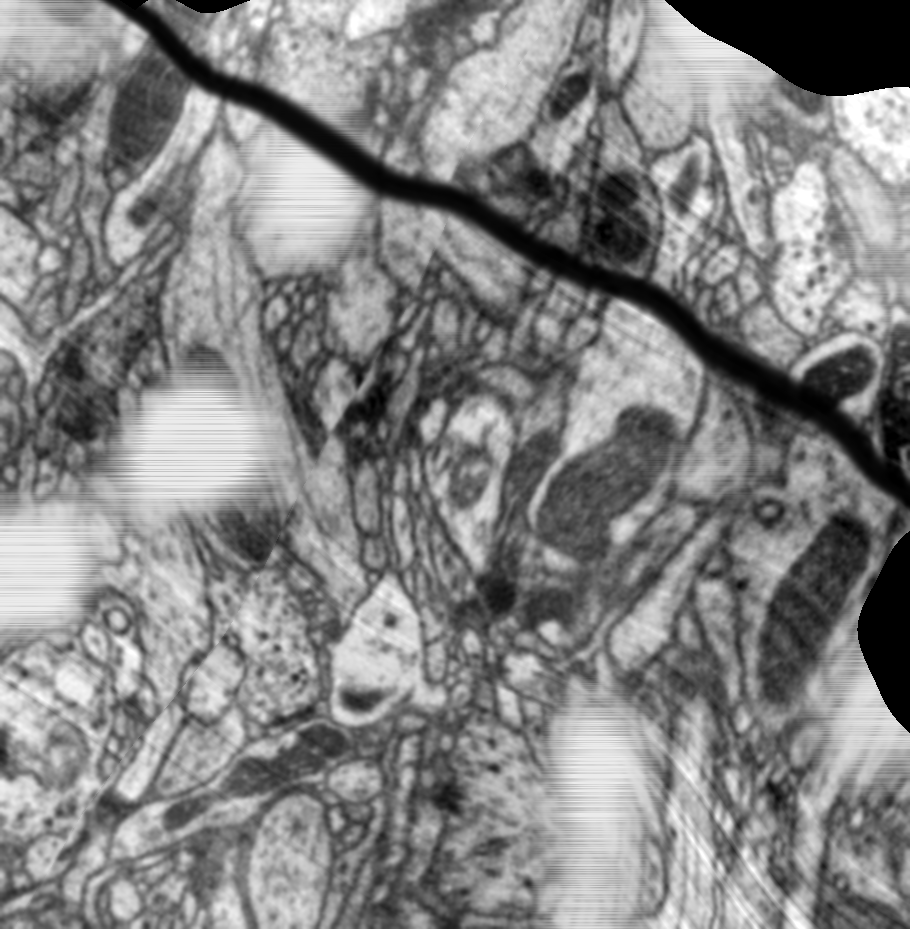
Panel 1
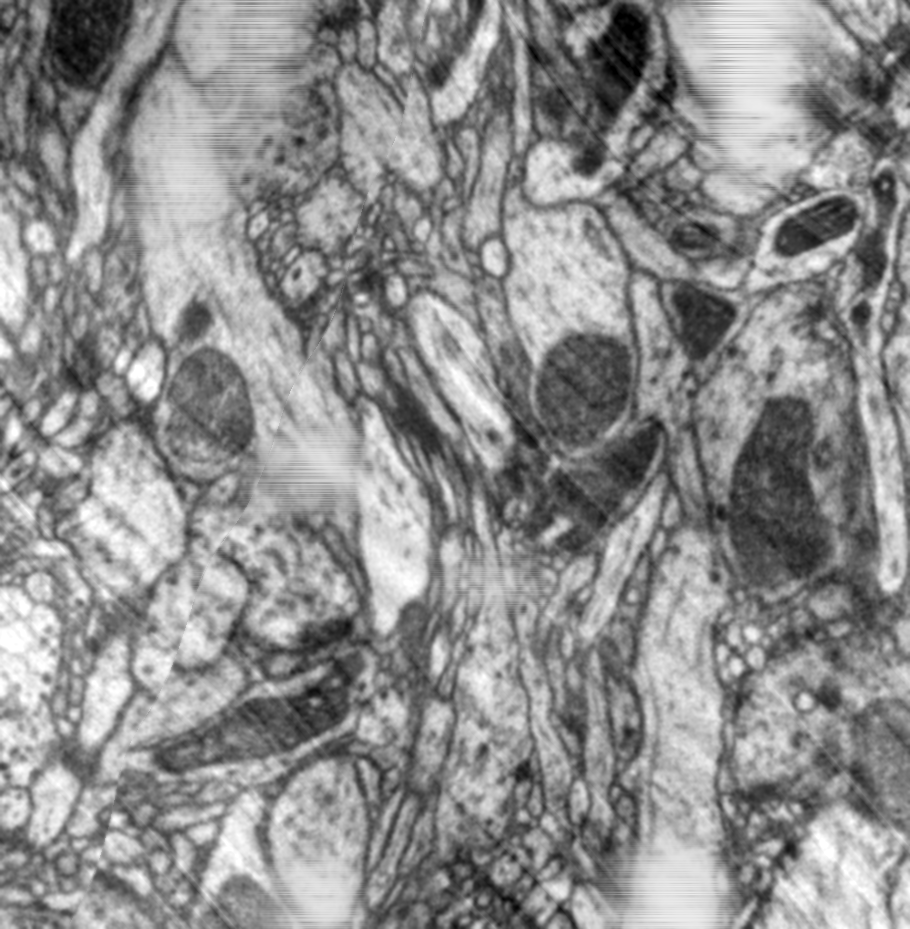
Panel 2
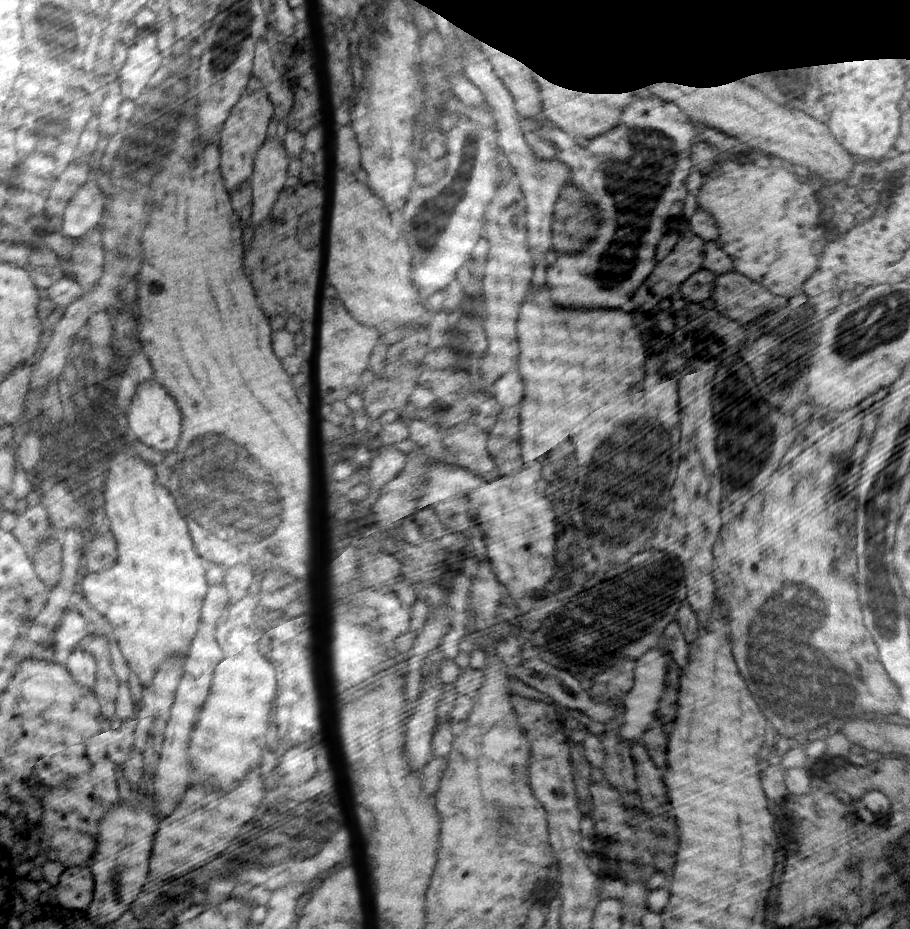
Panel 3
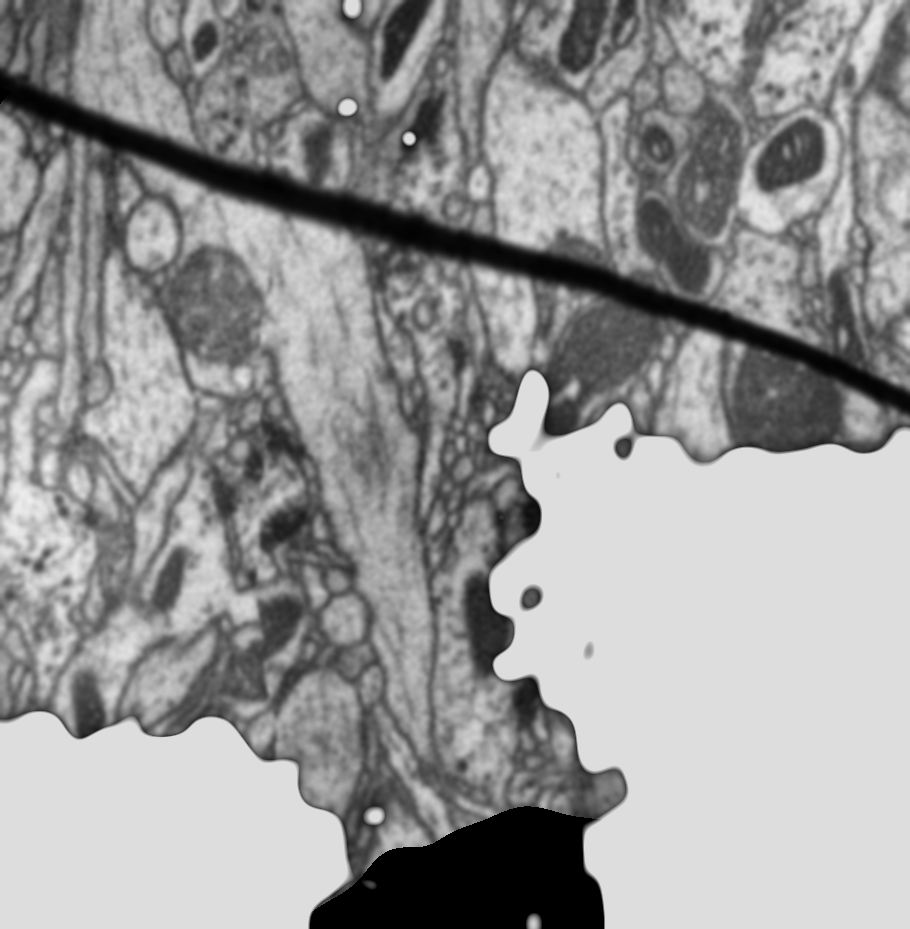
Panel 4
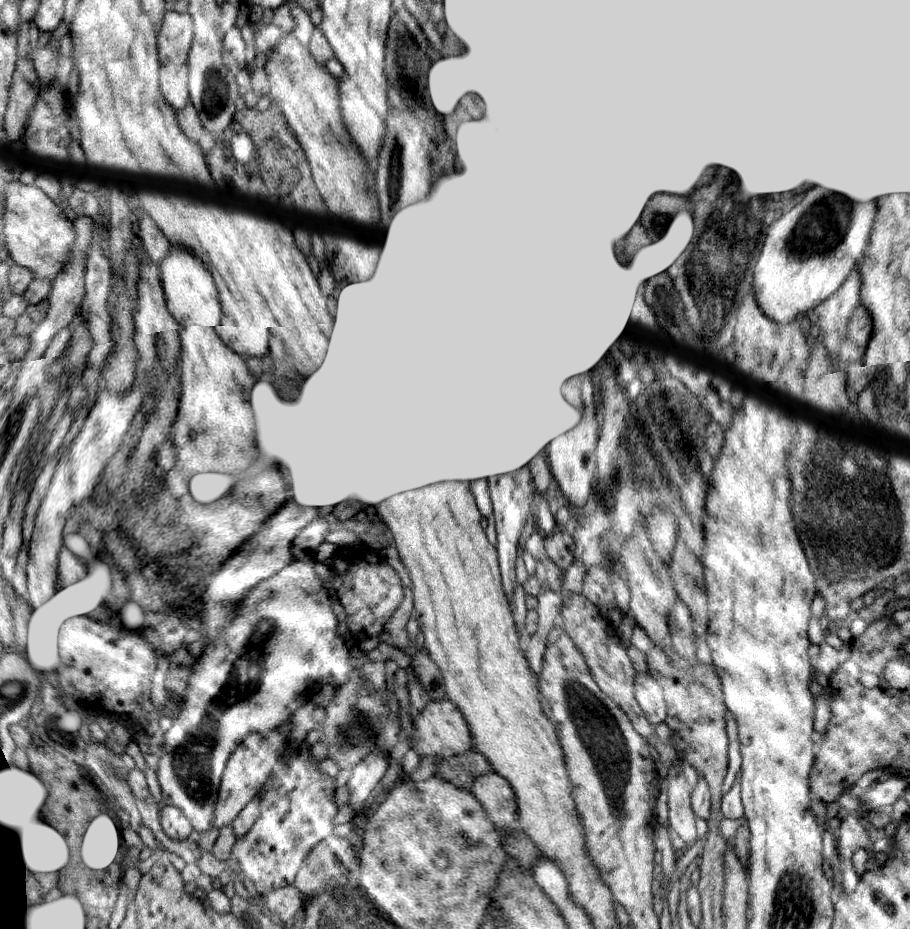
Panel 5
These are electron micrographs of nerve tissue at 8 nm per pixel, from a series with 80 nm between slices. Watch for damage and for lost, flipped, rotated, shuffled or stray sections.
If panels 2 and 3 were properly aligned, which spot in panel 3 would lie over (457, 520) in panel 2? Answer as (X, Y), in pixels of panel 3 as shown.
(452, 627)

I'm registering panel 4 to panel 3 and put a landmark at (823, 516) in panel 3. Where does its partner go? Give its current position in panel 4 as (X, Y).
(788, 305)

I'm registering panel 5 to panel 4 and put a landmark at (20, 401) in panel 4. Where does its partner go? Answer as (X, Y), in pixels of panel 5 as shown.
(55, 482)

